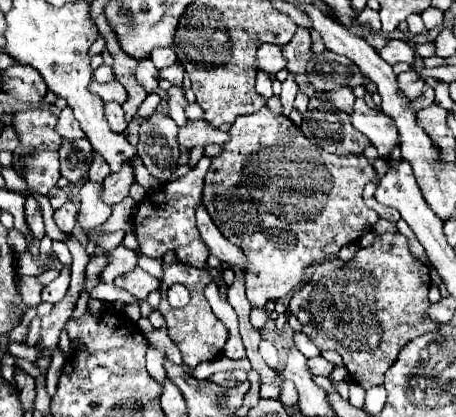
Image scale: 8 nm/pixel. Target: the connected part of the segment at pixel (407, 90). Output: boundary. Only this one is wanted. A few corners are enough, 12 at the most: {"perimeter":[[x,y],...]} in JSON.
{"perimeter":[[415,70],[397,76],[403,96],[421,96],[425,82]]}

